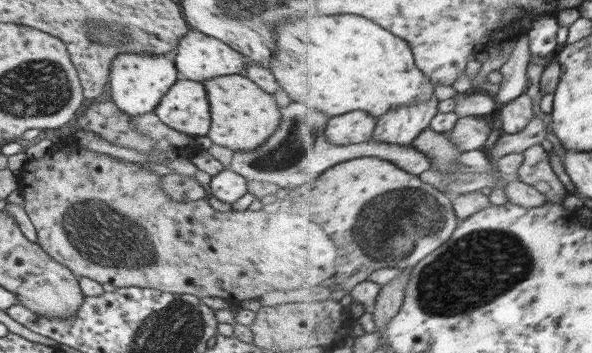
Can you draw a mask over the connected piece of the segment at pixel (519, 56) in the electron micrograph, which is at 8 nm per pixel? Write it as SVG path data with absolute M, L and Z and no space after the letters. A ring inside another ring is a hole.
M525 34L518 39L515 50L501 68L503 81L499 91L494 95L497 112L512 100L525 94L529 86L527 66L531 62L530 35Z

